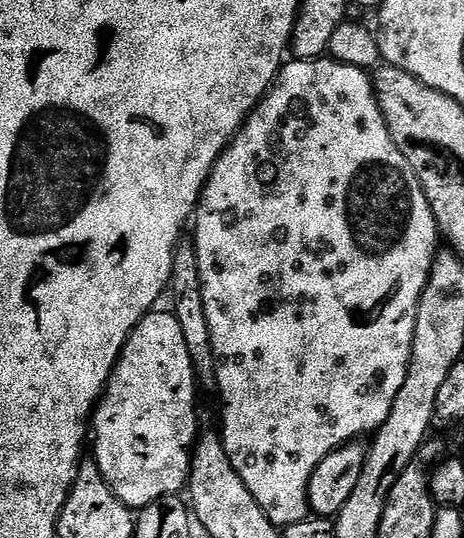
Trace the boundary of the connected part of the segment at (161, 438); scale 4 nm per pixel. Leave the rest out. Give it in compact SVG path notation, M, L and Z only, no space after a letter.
M162 308L145 314L124 344L92 415L93 461L98 463L108 488L112 488L125 506L141 508L161 498L181 495L187 489L190 459L200 434L198 395L200 390L196 385L192 358L177 316L167 311L165 314Z

